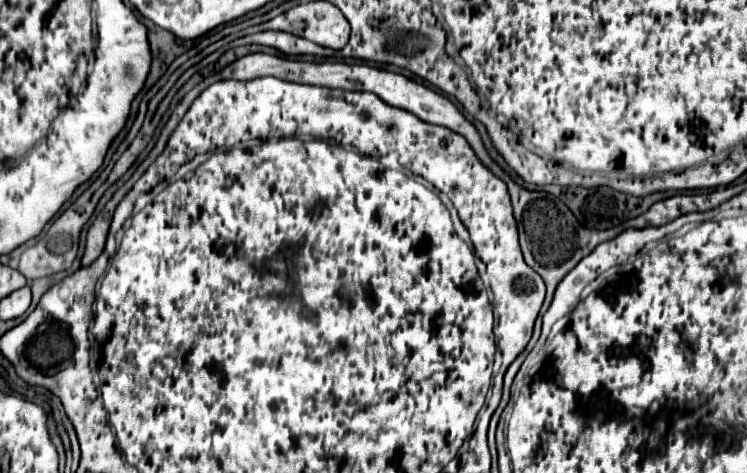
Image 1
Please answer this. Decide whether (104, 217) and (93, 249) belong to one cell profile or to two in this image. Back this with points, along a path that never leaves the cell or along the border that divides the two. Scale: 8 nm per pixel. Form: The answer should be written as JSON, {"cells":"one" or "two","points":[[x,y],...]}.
{"cells":"one","points":[[97,233]]}

